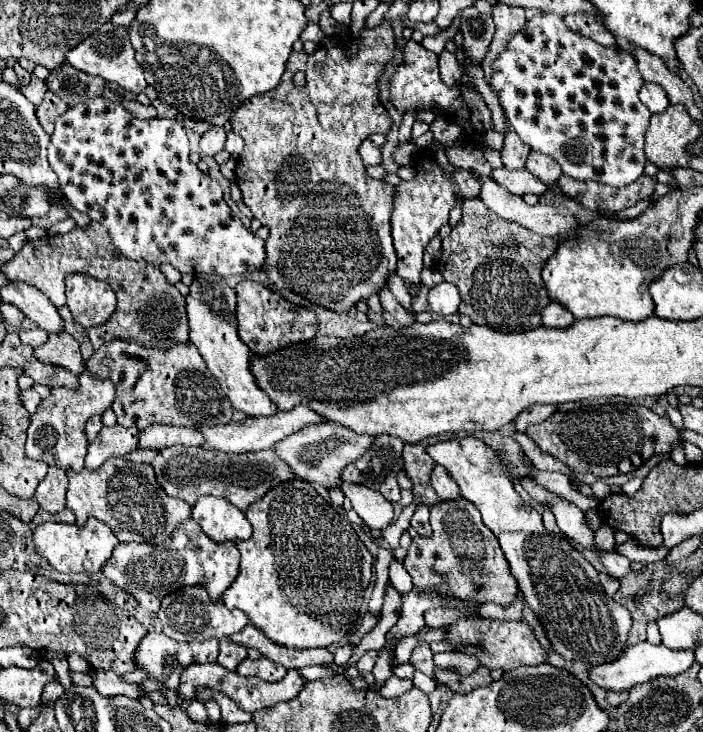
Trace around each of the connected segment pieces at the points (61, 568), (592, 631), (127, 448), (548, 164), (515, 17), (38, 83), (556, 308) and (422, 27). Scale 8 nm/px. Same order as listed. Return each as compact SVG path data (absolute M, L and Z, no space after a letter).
M88 520L84 528L76 528L74 524L56 524L56 522L42 522L32 532L32 542L36 552L48 560L48 564L58 572L84 572L94 574L100 572L104 560L112 554L112 548L118 544L116 536L112 536L112 530L106 524L100 524L98 520Z
M452 438L452 440L436 442L434 446L428 448L428 452L436 464L440 464L448 470L448 474L458 484L460 494L480 510L482 522L498 538L500 548L510 564L510 572L518 580L520 592L522 592L526 604L532 608L536 620L540 620L540 624L544 626L550 646L566 660L588 662L592 666L606 664L606 662L620 658L622 652L626 650L628 632L632 628L630 612L622 604L618 604L610 596L606 596L606 592L598 580L596 568L582 556L582 552L576 550L574 546L570 546L564 538L560 538L560 536L554 538L554 534L548 532L546 526L542 524L542 516L538 514L538 510L524 504L524 500L516 494L510 478L502 472L502 466L496 460L494 450L476 438L462 438L462 440Z
M120 424L112 428L102 428L100 434L96 436L94 442L88 444L88 454L84 460L84 468L96 470L100 468L108 458L114 456L126 456L132 450L136 450L136 440L138 440L138 430L136 428L124 428Z
M530 152L528 160L526 160L526 170L532 172L542 184L546 184L548 188L552 184L556 184L556 180L562 176L560 166L554 164L552 158L548 156L540 156L540 152Z
M496 2L496 4L492 4L492 18L496 24L496 34L494 34L494 40L492 40L486 56L482 58L482 70L486 74L486 80L488 80L492 60L500 54L500 48L504 48L504 44L510 40L512 32L516 32L516 28L520 28L520 24L524 24L526 12L524 12L524 8Z
M32 76L32 80L30 80L30 84L28 86L22 86L20 88L20 92L36 106L36 104L40 104L40 100L44 98L44 94L46 94L46 84L44 84L44 80L38 80L38 78L34 78Z
M550 302L542 312L542 324L548 328L568 328L572 322L574 322L574 316L556 302Z
M407 17L403 18L402 21L406 27L412 28L414 30L419 30L425 37L433 36L443 32L443 30L440 30L440 28L438 28L437 24L434 21L428 24L422 22L413 23Z

